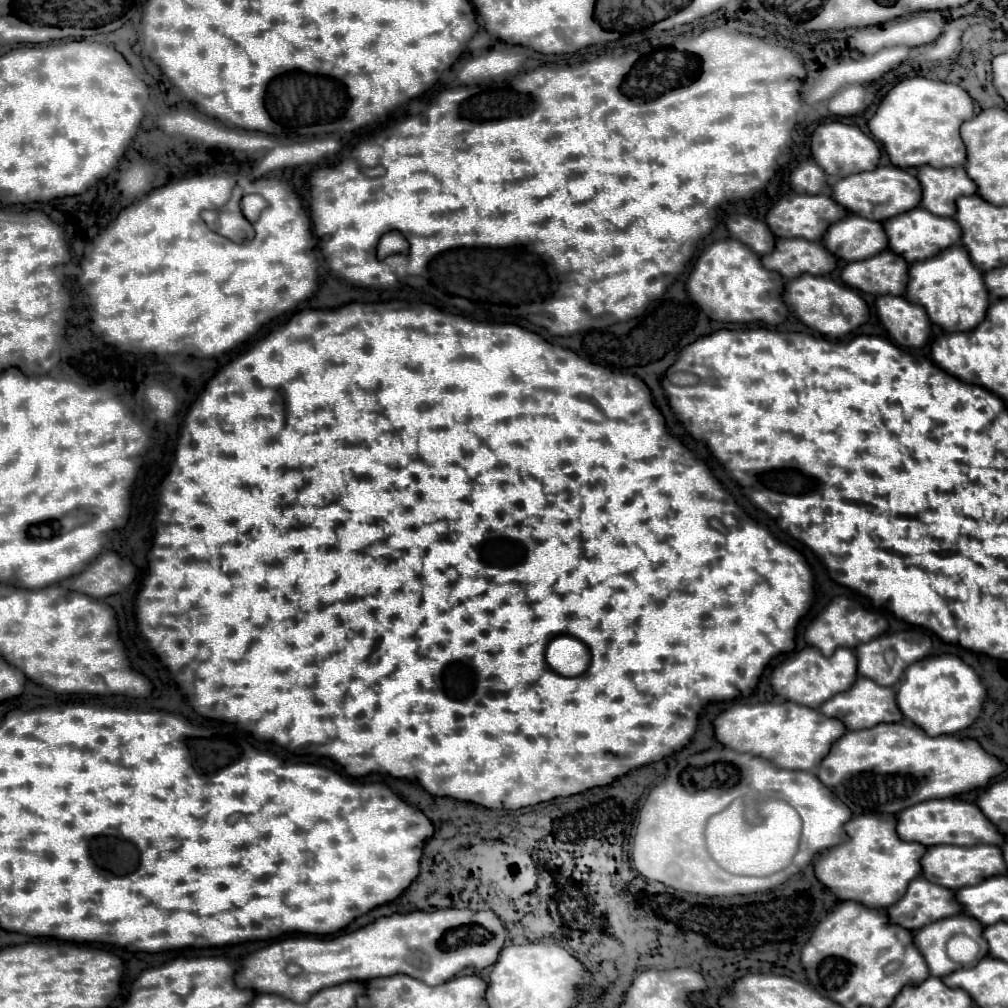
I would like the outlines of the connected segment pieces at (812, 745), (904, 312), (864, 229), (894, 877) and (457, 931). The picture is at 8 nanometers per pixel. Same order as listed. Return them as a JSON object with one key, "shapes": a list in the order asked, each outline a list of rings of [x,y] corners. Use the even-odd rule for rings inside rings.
{"shapes":[[[[736,701],[713,719],[713,731],[717,741],[725,747],[731,747],[733,751],[761,757],[779,769],[813,771],[817,763],[827,755],[829,747],[845,733],[845,727],[841,721],[829,719],[817,709],[803,707],[791,701]]],[[[883,295],[875,299],[875,313],[881,319],[881,323],[885,325],[887,333],[891,335],[891,339],[899,345],[899,347],[923,347],[927,337],[929,337],[929,317],[925,313],[923,307],[919,305],[911,305],[909,301],[905,301],[903,297],[891,297],[891,295]]],[[[849,215],[825,231],[821,239],[823,247],[843,261],[861,261],[887,249],[887,237],[879,221],[871,221],[859,215]]],[[[857,815],[845,823],[845,833],[847,841],[817,855],[815,877],[839,901],[853,899],[855,903],[865,903],[865,907],[891,907],[905,895],[909,881],[921,873],[919,859],[927,847],[901,841],[895,833],[895,817]]],[[[439,909],[439,911],[413,911],[413,913],[393,913],[389,917],[381,917],[375,923],[361,927],[353,933],[343,933],[331,939],[321,939],[321,937],[289,937],[277,943],[271,943],[251,955],[247,955],[241,963],[241,975],[237,975],[237,983],[241,983],[241,987],[253,987],[253,991],[257,993],[275,993],[287,999],[293,999],[297,1003],[309,1001],[309,997],[325,987],[333,987],[333,985],[341,985],[347,981],[369,981],[375,977],[387,977],[387,975],[395,975],[395,973],[405,973],[411,975],[415,979],[425,981],[427,985],[437,985],[437,983],[445,983],[451,977],[455,977],[459,971],[463,971],[465,967],[477,967],[483,969],[487,965],[493,965],[497,961],[497,955],[503,947],[505,937],[495,937],[491,935],[491,939],[485,941],[473,941],[473,937],[469,935],[471,927],[483,927],[487,931],[487,925],[499,921],[493,913],[475,913],[469,909]],[[289,963],[297,963],[303,967],[303,973],[297,977],[289,977],[285,973],[285,967]]]]}

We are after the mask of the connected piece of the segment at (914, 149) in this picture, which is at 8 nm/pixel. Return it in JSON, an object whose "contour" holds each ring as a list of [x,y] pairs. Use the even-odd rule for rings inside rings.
{"contour":[[[917,75],[899,81],[881,99],[869,121],[869,131],[885,147],[895,167],[963,167],[967,155],[959,137],[959,127],[973,115],[973,101],[963,87]]]}

